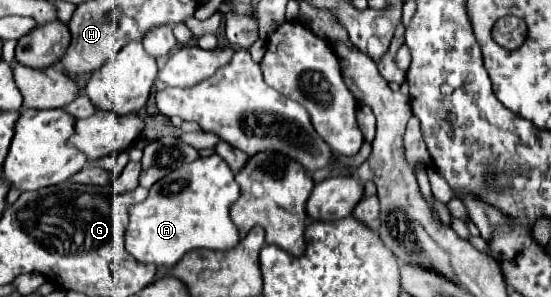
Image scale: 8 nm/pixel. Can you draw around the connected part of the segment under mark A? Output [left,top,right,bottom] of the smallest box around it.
[125,155,239,267]

